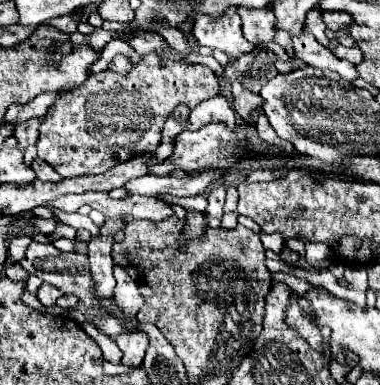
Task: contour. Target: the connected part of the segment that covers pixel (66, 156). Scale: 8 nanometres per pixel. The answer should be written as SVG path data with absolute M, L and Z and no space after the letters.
M149 53L127 75L119 75L107 69L91 75L85 85L63 93L51 107L45 123L41 125L37 155L45 159L61 177L105 173L113 165L127 161L133 155L155 153L161 141L161 129L165 125L165 119L171 115L173 107L177 107L179 103L189 103L189 107L197 107L199 103L215 95L219 95L219 81L209 67L189 65L183 61L161 57L157 53Z

